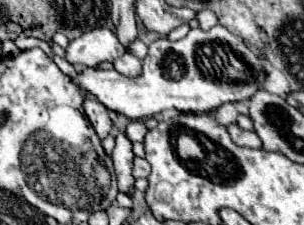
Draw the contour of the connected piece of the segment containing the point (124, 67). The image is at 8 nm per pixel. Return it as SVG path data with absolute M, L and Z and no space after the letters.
M125 53L123 57L115 59L113 65L115 65L115 69L117 69L121 75L125 75L125 77L137 77L137 75L141 73L141 61L139 61L137 57L133 57L131 53Z

